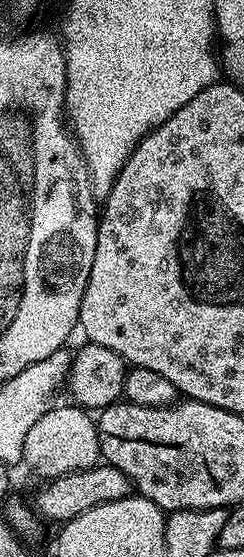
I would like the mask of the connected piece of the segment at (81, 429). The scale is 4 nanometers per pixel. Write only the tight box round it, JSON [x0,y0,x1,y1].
[22,405,100,480]

